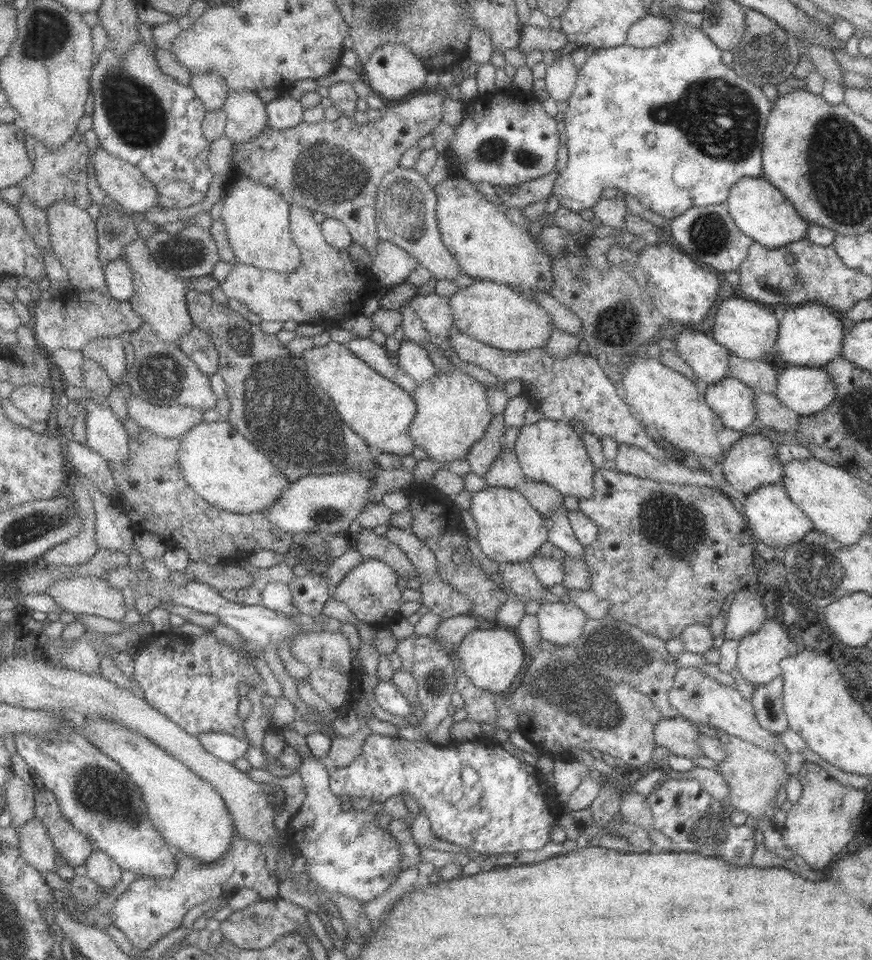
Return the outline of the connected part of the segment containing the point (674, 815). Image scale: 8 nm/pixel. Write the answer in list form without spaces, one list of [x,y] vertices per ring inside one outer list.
[[[697,779],[666,780],[651,792],[648,797],[652,814],[653,828],[668,836],[672,844],[679,846],[677,852],[718,857],[734,867],[752,865],[752,856],[756,843],[753,828],[750,826],[734,826],[729,819],[729,808],[725,802],[712,797],[708,791],[700,787]]]

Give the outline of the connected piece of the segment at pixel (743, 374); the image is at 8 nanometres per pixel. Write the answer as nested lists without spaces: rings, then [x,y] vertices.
[[[731,355],[728,359],[728,378],[736,378],[756,392],[776,394],[778,372],[771,361],[748,361]]]

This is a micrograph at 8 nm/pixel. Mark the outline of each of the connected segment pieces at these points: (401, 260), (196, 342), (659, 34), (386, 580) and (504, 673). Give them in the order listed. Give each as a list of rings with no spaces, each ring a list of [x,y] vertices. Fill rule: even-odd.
[[[383,239],[379,252],[374,254],[372,271],[386,285],[400,285],[408,281],[411,274],[421,265],[421,260],[395,242]]]
[[[194,327],[190,334],[182,338],[181,348],[201,367],[202,371],[210,376],[221,373],[221,355],[212,336],[202,330],[202,327]]]
[[[648,12],[629,30],[627,44],[633,47],[656,47],[669,37],[671,22],[668,17]]]
[[[377,558],[366,559],[347,574],[342,584],[337,586],[336,598],[368,624],[390,623],[396,616],[401,616],[402,607],[407,603],[404,600],[404,588],[400,586],[399,572],[390,563]]]
[[[496,625],[492,629],[474,630],[465,636],[460,645],[461,667],[473,678],[474,684],[493,693],[508,692],[523,679],[530,658],[529,651],[517,630]]]

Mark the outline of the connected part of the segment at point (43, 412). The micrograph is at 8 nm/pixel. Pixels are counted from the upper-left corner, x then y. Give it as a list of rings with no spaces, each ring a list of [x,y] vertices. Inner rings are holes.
[[[30,384],[24,387],[16,387],[11,392],[10,399],[14,406],[36,423],[48,422],[52,410],[54,410],[54,397],[51,388],[46,388],[43,385]]]

